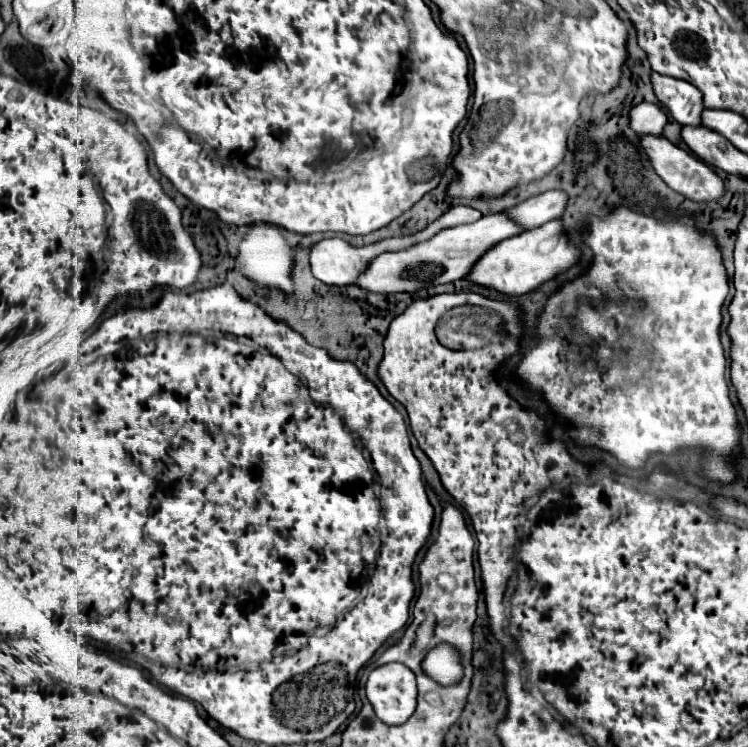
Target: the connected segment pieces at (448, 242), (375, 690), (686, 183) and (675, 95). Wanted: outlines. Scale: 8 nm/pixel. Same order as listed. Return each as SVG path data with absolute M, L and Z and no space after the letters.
M506 212L488 214L488 216L482 216L474 224L440 230L440 234L436 234L428 242L416 244L408 250L382 254L380 258L376 258L372 262L372 266L368 266L368 270L356 280L356 284L370 292L378 292L378 294L412 292L412 290L420 290L420 288L448 284L448 282L466 278L472 272L472 268L476 266L476 262L492 246L496 246L496 242L518 236L520 232L524 232L524 228L518 222L512 222L512 218Z
M404 664L374 668L368 676L366 692L376 716L386 724L404 724L416 708L414 672Z
M644 136L642 138L642 148L648 154L652 168L656 170L656 174L678 194L682 194L688 200L694 202L710 202L710 200L720 200L726 194L724 188L724 180L700 158L696 158L694 154L682 150L680 146L672 144L670 140L666 140L664 136L656 138L656 136Z
M652 72L656 98L670 110L672 118L682 126L700 126L704 110L704 94L686 80Z

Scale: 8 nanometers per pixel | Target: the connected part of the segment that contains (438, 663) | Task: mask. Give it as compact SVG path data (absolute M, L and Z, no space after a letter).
M442 642L442 644L434 646L424 656L422 670L436 684L440 684L440 686L454 686L464 676L462 654L460 654L460 650L456 650L456 646L450 646L448 642Z

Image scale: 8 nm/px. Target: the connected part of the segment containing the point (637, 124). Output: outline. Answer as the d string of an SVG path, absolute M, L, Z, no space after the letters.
M642 102L632 108L630 122L632 122L632 130L636 130L638 134L664 134L668 116L660 106Z

